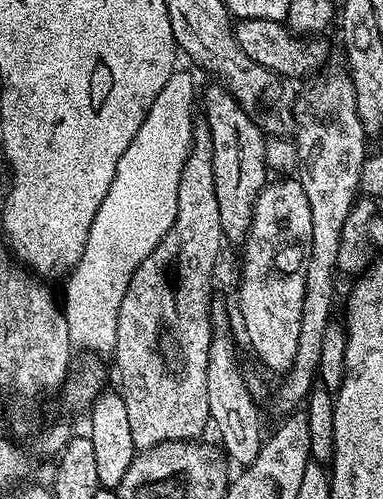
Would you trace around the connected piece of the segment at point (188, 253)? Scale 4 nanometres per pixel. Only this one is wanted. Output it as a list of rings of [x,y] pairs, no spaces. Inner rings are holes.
[[[199,123],[192,128],[191,153],[183,160],[181,177],[176,187],[175,206],[177,213],[174,225],[164,235],[149,257],[132,273],[125,297],[117,315],[117,341],[113,358],[119,377],[117,390],[125,402],[129,429],[138,450],[147,450],[157,444],[171,440],[198,440],[205,427],[210,424],[207,396],[208,349],[213,336],[209,305],[213,273],[225,238],[221,229],[217,197],[214,193],[212,169],[212,135],[206,124]],[[165,329],[177,343],[178,371],[171,373],[164,357],[159,353],[161,333]]]

